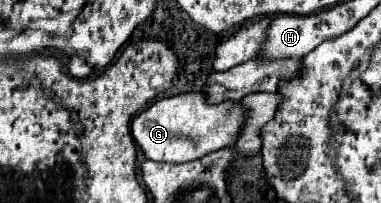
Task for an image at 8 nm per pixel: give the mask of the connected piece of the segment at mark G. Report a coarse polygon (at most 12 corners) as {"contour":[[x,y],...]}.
{"contour":[[200,92],[154,102],[132,120],[148,160],[190,162],[232,144],[236,102]]}

